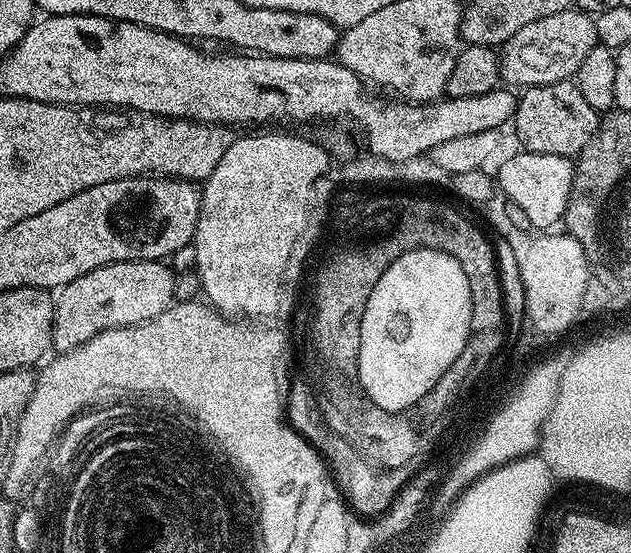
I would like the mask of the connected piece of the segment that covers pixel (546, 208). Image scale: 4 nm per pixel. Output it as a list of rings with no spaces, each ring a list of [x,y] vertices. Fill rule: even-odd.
[[[522,150],[521,155],[513,155],[495,174],[495,183],[499,188],[500,194],[506,200],[514,202],[523,209],[528,222],[535,225],[537,229],[553,229],[553,227],[562,222],[565,217],[565,211],[568,209],[569,194],[572,191],[574,160],[567,155],[544,155],[543,153],[535,153],[534,151]]]

